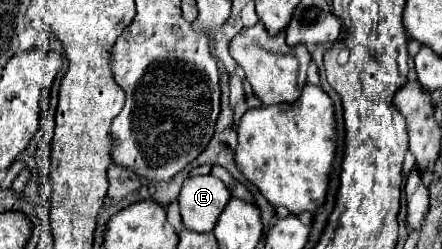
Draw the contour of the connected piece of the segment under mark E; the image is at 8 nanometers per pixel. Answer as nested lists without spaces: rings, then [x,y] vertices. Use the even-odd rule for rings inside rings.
[[[214,175],[186,179],[178,197],[184,227],[196,233],[212,231],[228,199],[230,191]]]

